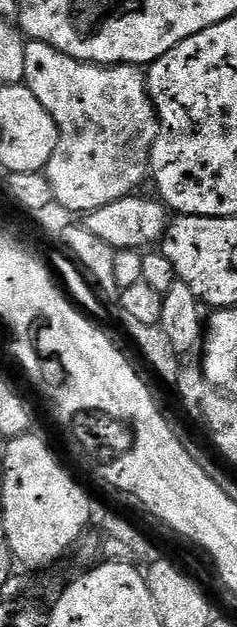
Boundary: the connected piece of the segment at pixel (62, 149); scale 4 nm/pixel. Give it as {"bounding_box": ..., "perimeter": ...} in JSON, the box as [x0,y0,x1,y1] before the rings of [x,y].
{"bounding_box":[24,41,158,216],"perimeter":[[[27,41],[24,48],[25,85],[44,104],[48,116],[58,126],[56,152],[44,171],[54,193],[54,202],[78,216],[85,216],[112,200],[135,193],[150,174],[150,153],[158,135],[158,113],[146,87],[146,75],[139,67],[100,66],[93,62],[77,62],[72,56],[52,48],[52,44]]]}

